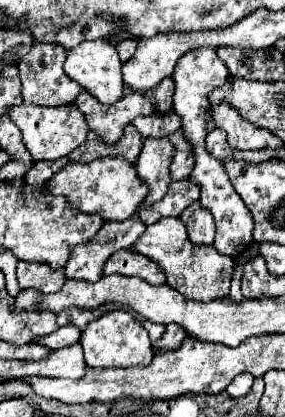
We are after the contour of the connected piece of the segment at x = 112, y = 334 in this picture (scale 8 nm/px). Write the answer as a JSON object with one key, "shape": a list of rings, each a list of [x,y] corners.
{"shape":[[[110,311],[102,315],[100,319],[92,321],[80,337],[80,343],[84,347],[86,365],[90,367],[146,367],[150,365],[154,351],[152,343],[148,339],[148,331],[126,311]]]}

